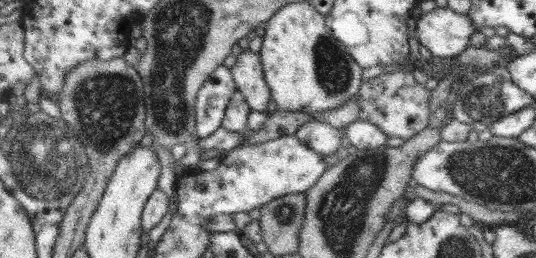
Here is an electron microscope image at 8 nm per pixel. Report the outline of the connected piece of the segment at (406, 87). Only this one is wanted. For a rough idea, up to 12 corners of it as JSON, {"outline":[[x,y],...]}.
{"outline":[[410,70],[362,81],[359,119],[408,140],[429,126],[431,90]]}

